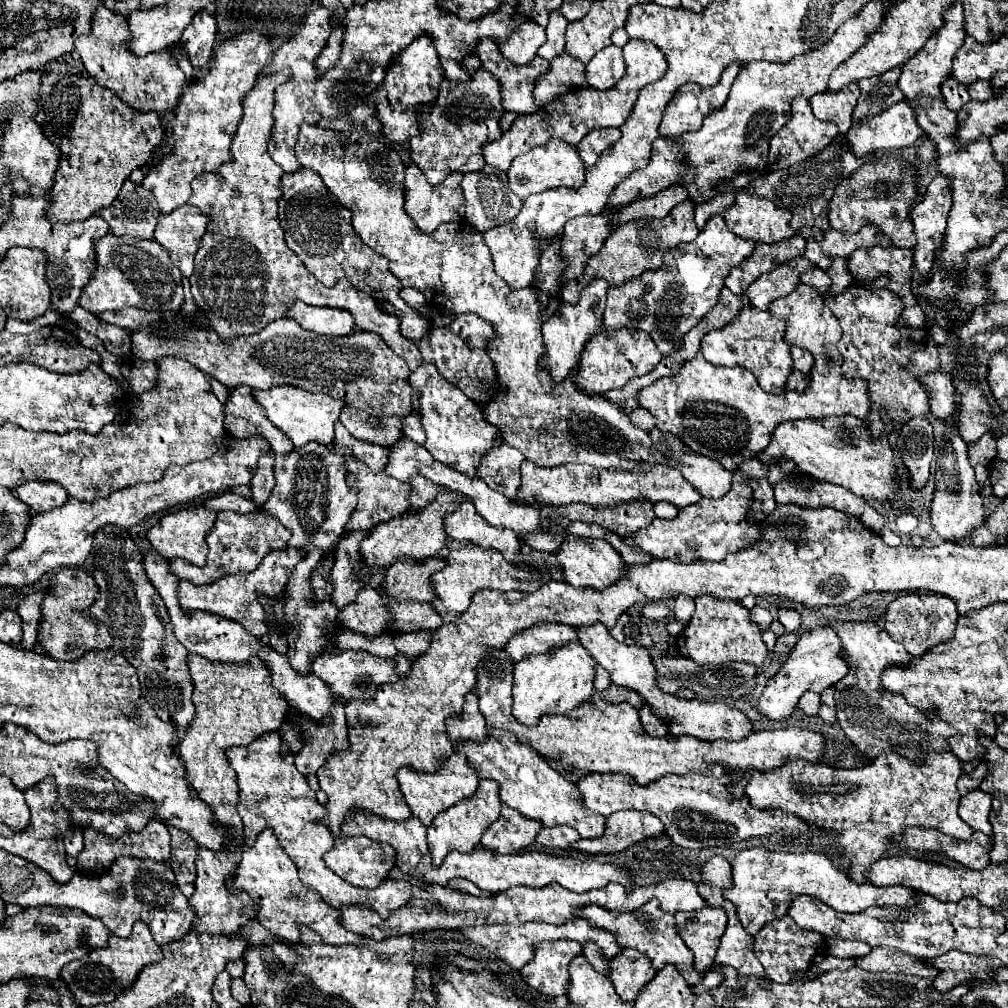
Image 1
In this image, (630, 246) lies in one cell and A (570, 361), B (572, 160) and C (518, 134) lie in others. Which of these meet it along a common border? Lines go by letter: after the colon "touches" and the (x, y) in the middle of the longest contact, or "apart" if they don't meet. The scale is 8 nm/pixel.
A: touches (603, 280)
B: apart
C: apart

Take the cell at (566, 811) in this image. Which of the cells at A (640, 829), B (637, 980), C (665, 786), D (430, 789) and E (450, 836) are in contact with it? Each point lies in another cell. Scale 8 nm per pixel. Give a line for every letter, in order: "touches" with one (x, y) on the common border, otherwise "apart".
A: touches (596, 837)
B: apart
C: touches (584, 804)
D: touches (470, 764)
E: touches (498, 783)

